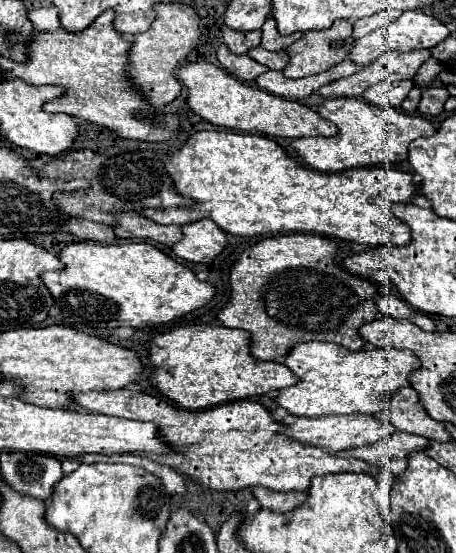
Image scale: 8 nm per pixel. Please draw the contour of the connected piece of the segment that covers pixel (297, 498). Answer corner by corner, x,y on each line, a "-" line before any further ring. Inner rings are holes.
256,487
252,491
254,491
254,497
260,501
262,509
268,509
268,511
274,511
274,513
294,511
300,505
304,505
306,499
308,499
308,493
296,493
296,491
282,493
282,491
270,491
270,489
264,489
264,487

